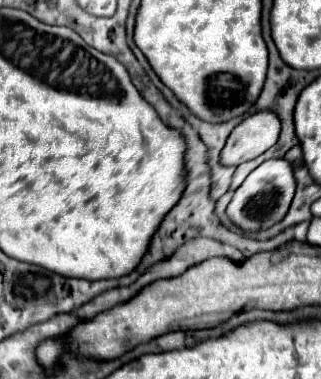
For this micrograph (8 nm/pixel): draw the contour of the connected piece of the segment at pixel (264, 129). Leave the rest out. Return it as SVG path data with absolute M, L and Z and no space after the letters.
M257 112L245 118L221 150L219 162L223 166L239 166L241 162L253 160L271 148L279 138L279 118L273 112Z

